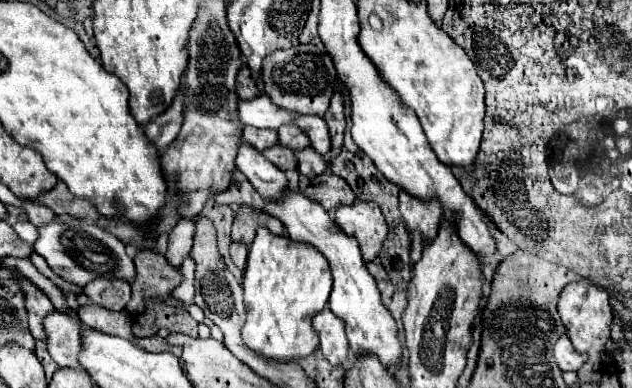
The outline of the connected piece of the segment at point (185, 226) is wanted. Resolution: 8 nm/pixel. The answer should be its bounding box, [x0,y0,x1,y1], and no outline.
[165,219,193,267]

